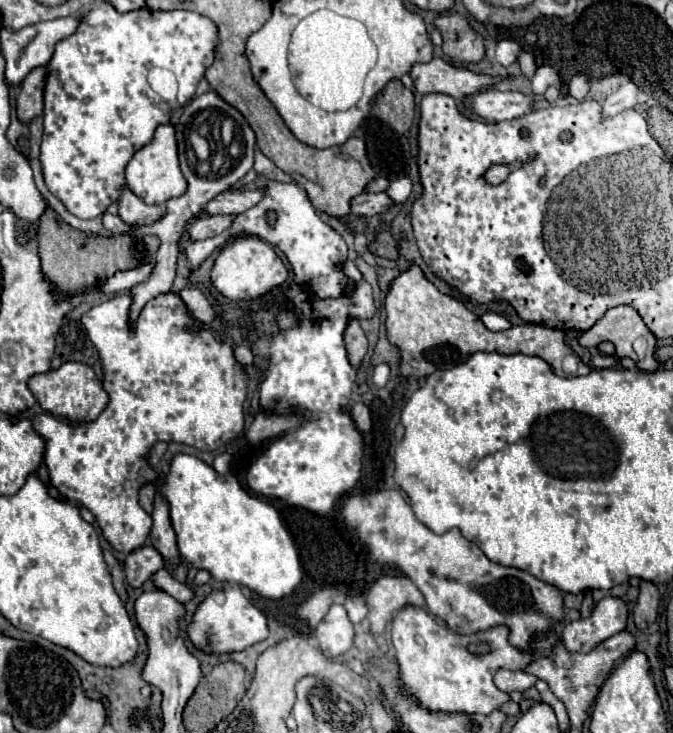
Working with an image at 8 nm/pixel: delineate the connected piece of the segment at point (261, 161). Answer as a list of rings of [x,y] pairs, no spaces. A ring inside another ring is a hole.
[[[256,148],[256,160],[254,160],[254,174],[256,176],[268,176],[270,180],[280,180],[280,182],[290,183],[292,178],[280,168],[276,168],[258,148]]]

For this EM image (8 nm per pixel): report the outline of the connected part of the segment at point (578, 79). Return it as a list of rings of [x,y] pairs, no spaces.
[[[578,72],[576,76],[572,76],[568,88],[570,88],[570,94],[576,100],[584,100],[586,94],[588,94],[588,90],[590,90],[590,80],[588,80],[588,76],[584,72]]]

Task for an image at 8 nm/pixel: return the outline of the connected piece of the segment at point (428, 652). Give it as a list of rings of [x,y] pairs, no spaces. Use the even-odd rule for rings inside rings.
[[[406,606],[392,620],[392,644],[396,648],[396,658],[400,664],[400,674],[404,682],[404,692],[416,696],[422,706],[430,710],[448,712],[480,712],[490,714],[510,700],[506,692],[500,692],[492,682],[492,676],[500,668],[522,670],[532,658],[548,654],[556,636],[540,638],[534,642],[534,654],[520,652],[508,644],[508,630],[504,626],[492,628],[488,632],[472,636],[456,636],[446,628],[438,626],[424,608]],[[470,644],[490,646],[484,654],[468,652]]]

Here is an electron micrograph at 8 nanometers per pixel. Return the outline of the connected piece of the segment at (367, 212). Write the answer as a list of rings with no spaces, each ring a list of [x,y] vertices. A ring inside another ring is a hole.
[[[362,192],[350,200],[350,214],[354,216],[376,216],[384,214],[390,208],[390,198],[380,192],[380,194],[370,194]]]

